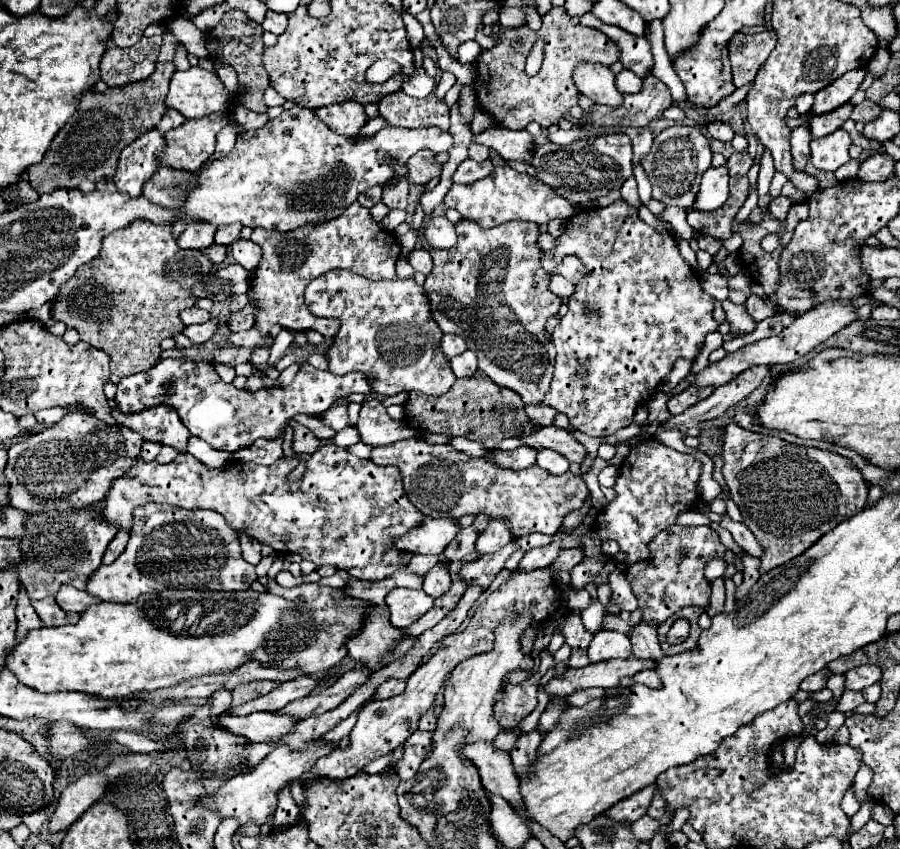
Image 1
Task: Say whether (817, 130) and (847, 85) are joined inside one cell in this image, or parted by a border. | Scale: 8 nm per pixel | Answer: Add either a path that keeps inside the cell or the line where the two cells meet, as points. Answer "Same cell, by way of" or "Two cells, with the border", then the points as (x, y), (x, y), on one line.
Two cells, with the border (815, 115), (822, 115), (827, 114), (828, 112), (833, 112), (834, 110), (836, 110), (836, 108), (841, 108), (844, 104), (849, 103)

